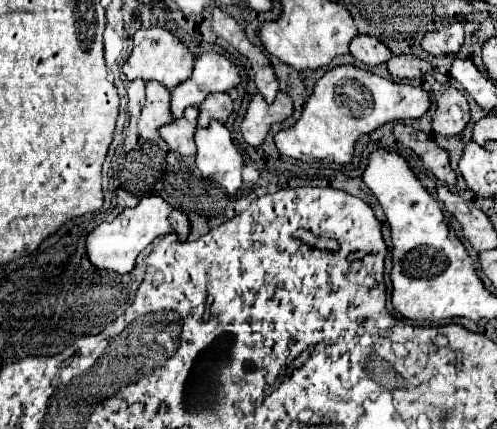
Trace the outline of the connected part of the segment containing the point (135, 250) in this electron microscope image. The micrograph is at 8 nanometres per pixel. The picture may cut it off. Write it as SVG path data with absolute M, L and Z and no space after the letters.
M144 197L138 207L124 209L114 221L102 223L96 231L92 231L86 239L88 247L88 259L98 269L116 271L116 273L130 273L136 267L136 257L160 235L176 233L180 239L186 239L190 233L190 221L188 215L180 209L168 205L162 197Z

